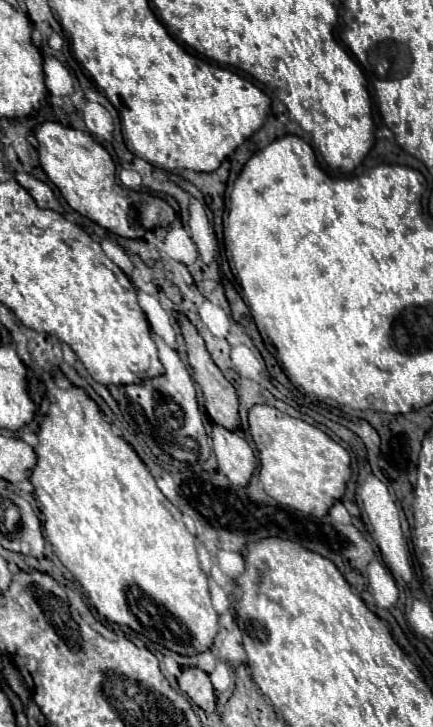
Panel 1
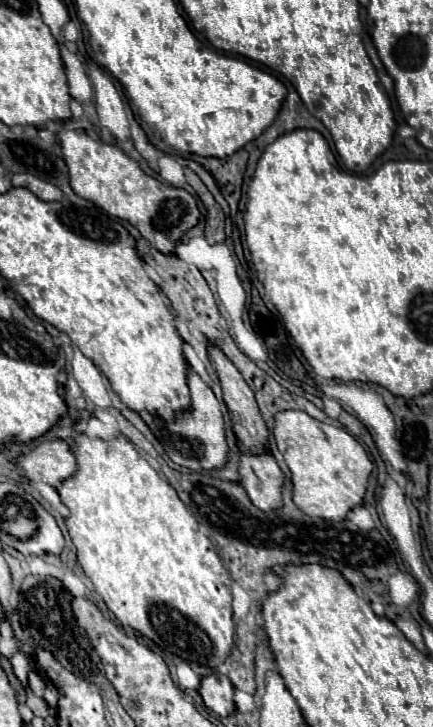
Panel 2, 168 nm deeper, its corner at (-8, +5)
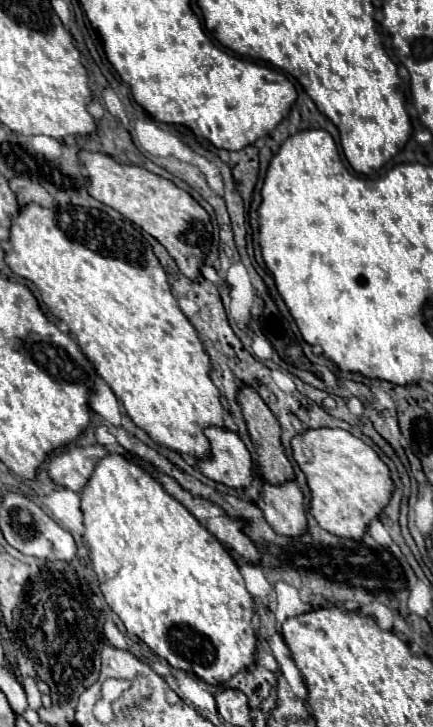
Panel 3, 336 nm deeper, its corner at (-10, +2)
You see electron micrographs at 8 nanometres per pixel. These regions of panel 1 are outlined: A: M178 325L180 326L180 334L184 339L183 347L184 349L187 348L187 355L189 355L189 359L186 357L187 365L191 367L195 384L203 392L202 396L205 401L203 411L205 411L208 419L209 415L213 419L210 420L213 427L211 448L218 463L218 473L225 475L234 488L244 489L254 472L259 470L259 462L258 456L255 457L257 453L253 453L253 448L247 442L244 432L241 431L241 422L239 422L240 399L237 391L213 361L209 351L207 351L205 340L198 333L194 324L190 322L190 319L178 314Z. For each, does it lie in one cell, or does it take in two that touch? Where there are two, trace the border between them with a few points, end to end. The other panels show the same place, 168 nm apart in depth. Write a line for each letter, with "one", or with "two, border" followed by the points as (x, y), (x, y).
A: two, border (211, 424), (218, 424), (229, 430), (240, 431)

